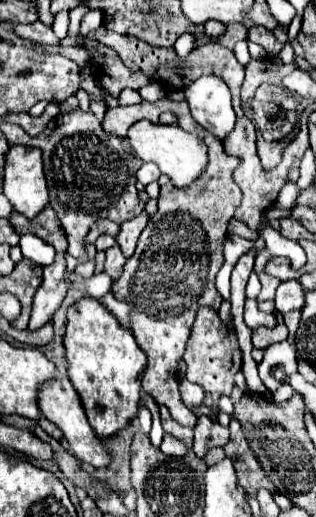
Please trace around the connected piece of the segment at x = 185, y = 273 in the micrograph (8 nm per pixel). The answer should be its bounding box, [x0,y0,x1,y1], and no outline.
[103,96,241,428]

